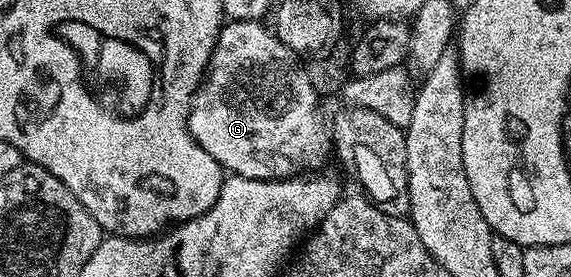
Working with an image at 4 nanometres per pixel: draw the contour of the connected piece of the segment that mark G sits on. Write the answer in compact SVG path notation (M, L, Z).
M238 19L236 21L226 22L222 27L219 37L215 41L215 49L211 53L209 69L205 72L204 79L201 80L201 86L197 89L197 94L193 96L193 106L189 109L189 136L196 141L203 150L211 153L215 161L226 172L242 175L248 179L292 179L300 177L306 173L317 173L322 170L321 167L331 159L331 131L327 126L327 119L321 116L321 107L317 90L311 85L308 70L304 66L297 64L298 56L290 51L277 39L276 34L267 26L257 21L248 19Z

